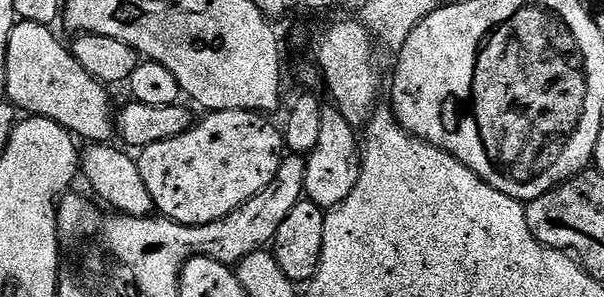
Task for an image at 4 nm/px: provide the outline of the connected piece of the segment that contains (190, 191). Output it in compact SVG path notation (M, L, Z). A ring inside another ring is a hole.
M223 110L222 112L209 112L205 117L198 119L192 128L188 128L183 134L179 134L175 138L167 138L163 142L155 142L151 146L140 149L139 155L136 157L139 166L139 174L143 174L143 186L147 186L147 194L151 194L153 199L153 207L162 216L166 216L169 220L174 220L180 224L206 224L207 222L215 222L219 218L223 218L229 212L233 212L241 206L243 202L247 202L253 196L257 196L265 189L271 181L277 176L277 171L283 159L283 132L280 127L277 128L272 124L272 119L266 118L259 112L248 112L247 110Z

